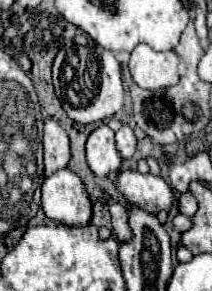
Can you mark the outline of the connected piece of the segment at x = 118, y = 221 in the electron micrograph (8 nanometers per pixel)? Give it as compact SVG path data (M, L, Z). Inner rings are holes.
M106 197L104 205L106 205L106 209L108 209L110 217L112 217L112 227L114 227L116 235L118 235L120 243L126 241L126 239L130 239L132 233L130 233L130 227L128 227L128 213L126 213L126 207L124 207L118 199L114 199L114 197Z

